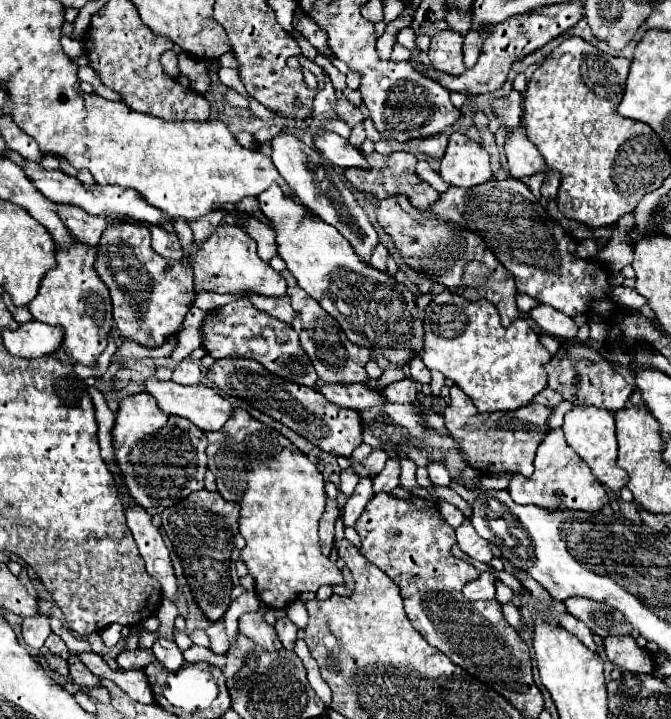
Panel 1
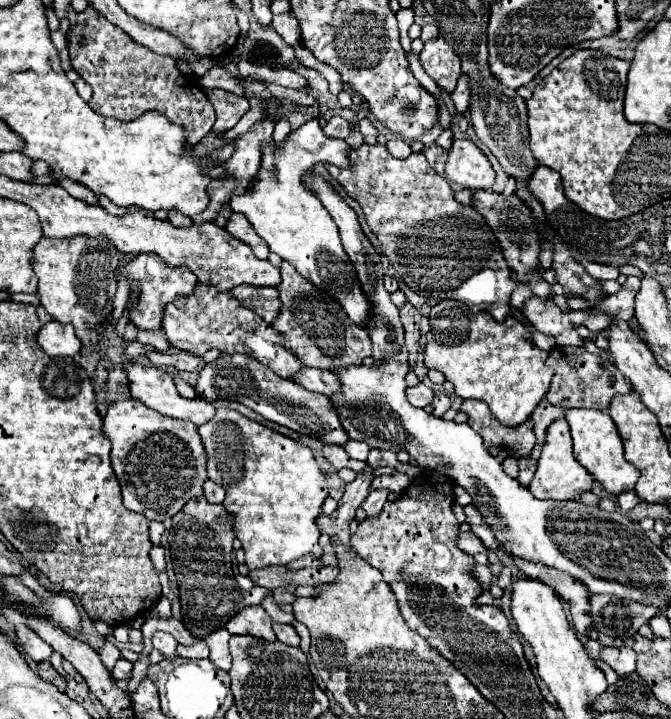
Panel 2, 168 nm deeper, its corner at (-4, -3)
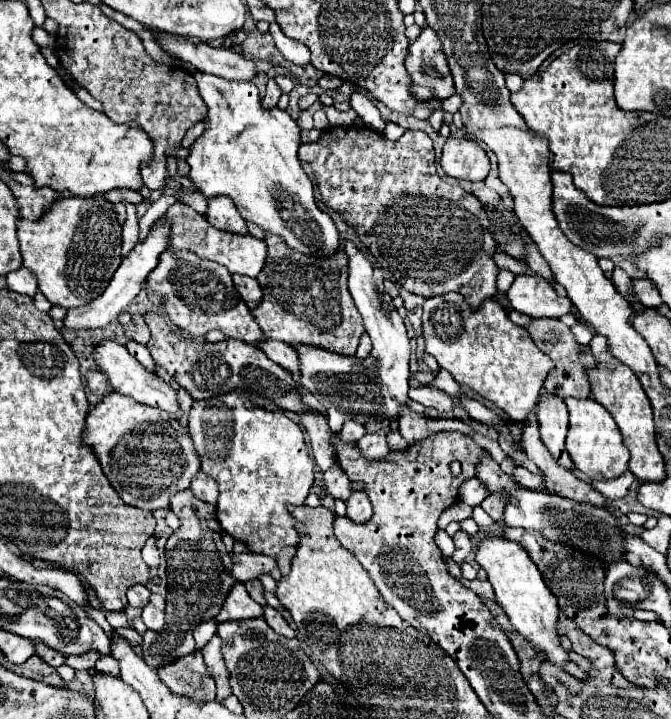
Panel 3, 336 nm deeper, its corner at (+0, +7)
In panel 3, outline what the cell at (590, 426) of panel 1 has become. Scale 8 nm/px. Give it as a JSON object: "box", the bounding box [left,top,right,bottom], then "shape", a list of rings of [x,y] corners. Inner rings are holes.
{"box":[564,399,630,481],"shape":[[[568,399],[564,401],[570,413],[570,429],[566,437],[566,449],[576,465],[592,481],[608,481],[620,477],[628,469],[630,453],[622,443],[622,435],[612,415],[594,399]]]}

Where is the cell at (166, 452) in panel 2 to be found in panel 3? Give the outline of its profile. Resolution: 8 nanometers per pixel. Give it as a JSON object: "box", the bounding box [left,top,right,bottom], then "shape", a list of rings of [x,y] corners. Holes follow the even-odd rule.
{"box":[84,391,200,513],"shape":[[[116,391],[104,395],[104,399],[88,413],[86,417],[86,433],[84,441],[94,447],[96,457],[108,475],[110,485],[120,493],[120,497],[138,509],[156,513],[170,507],[172,495],[178,491],[184,491],[190,487],[190,481],[200,471],[200,457],[196,453],[194,441],[188,435],[186,427],[180,425],[178,419],[172,419],[170,413],[164,413],[162,409],[140,405],[132,401],[132,397],[124,397]]]}

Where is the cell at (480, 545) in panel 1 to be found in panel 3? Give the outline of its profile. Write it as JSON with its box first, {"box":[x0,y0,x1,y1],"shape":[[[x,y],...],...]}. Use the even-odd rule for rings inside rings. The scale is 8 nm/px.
{"box":[452,531,472,563],"shape":[[[458,531],[452,539],[454,539],[454,545],[456,545],[454,561],[462,563],[472,553],[472,537],[466,531]]]}

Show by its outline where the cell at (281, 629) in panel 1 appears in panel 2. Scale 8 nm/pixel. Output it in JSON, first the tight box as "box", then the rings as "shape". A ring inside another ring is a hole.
{"box":[272,623,300,645],"shape":[[[272,623],[274,627],[274,633],[276,633],[276,639],[286,643],[286,645],[300,645],[300,637],[296,635],[294,627],[292,625],[282,625],[282,623]]]}

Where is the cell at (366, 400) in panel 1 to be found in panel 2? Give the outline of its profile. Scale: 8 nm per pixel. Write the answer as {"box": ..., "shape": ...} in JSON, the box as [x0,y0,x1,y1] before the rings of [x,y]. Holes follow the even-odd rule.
{"box":[292,367,340,397],"shape":[[[302,367],[302,371],[298,371],[292,379],[296,383],[300,383],[302,387],[306,387],[308,391],[316,391],[316,393],[322,393],[326,397],[332,397],[340,387],[338,377],[330,371],[324,371],[324,369]]]}

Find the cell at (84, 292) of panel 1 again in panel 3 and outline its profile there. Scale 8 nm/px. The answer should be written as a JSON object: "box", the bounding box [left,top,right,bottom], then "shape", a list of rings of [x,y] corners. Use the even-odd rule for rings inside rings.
{"box":[18,195,122,309],"shape":[[[62,195],[58,205],[40,221],[18,221],[18,241],[24,267],[36,277],[38,289],[52,305],[64,309],[80,307],[100,297],[116,265],[122,261],[122,225],[116,219],[112,203],[102,195],[86,199]]]}

